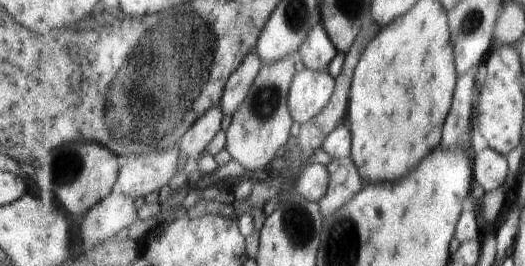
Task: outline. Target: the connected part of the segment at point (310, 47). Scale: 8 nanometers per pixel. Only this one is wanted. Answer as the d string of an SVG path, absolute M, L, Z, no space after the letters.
M318 20L306 44L301 48L298 58L302 67L315 71L329 71L329 66L338 53L338 47L331 39L326 26Z

